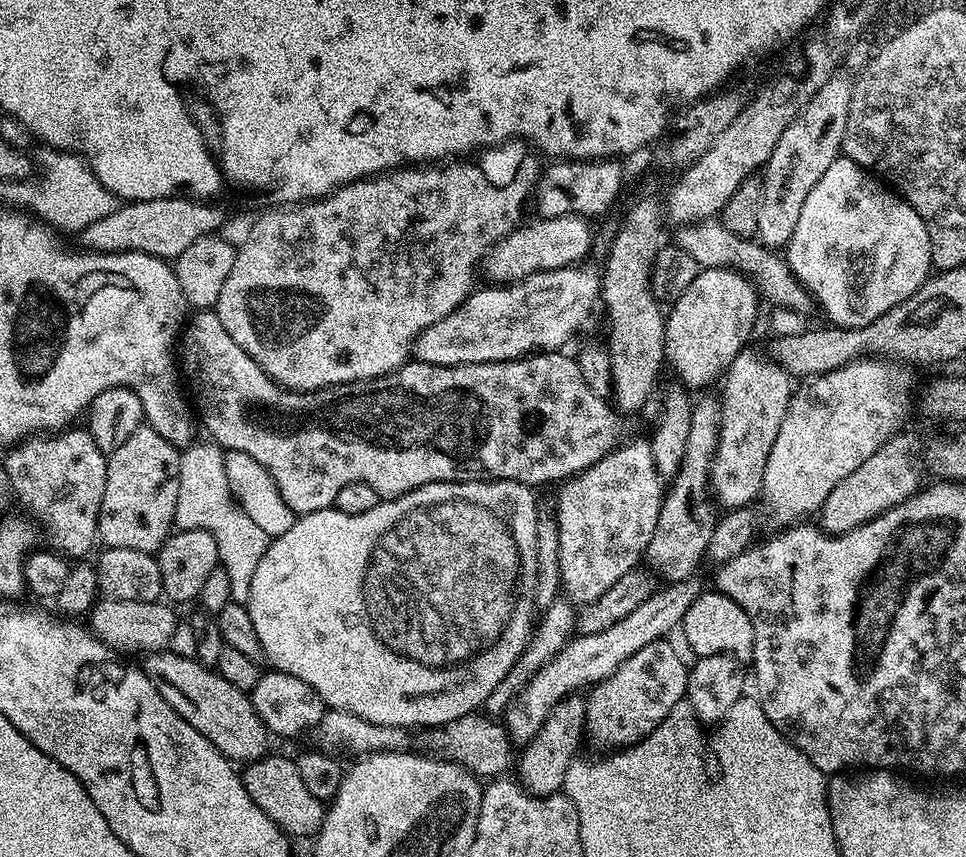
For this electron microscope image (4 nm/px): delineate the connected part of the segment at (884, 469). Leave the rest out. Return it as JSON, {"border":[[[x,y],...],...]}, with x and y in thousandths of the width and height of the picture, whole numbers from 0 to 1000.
{"border":[[[940,503],[922,509],[904,532],[896,534],[896,539],[888,544],[888,548],[884,548],[884,553],[876,553],[876,558],[872,558],[872,562],[867,562],[867,567],[863,567],[863,572],[855,576],[855,586],[847,599],[847,611],[852,620],[871,625],[873,621],[901,609],[953,573],[954,518],[948,515],[946,505]]]}

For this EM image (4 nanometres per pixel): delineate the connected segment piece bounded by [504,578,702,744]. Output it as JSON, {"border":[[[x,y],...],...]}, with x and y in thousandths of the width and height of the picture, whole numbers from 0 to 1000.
{"border":[[[717,674],[688,680],[680,685],[673,698],[665,702],[665,707],[659,707],[653,716],[644,721],[644,726],[636,726],[636,730],[623,735],[623,740],[597,741],[589,747],[588,753],[560,778],[523,826],[522,848],[528,861],[533,867],[545,868],[555,859],[578,818],[622,797],[654,763],[660,763],[665,754],[673,754],[673,749],[688,746],[693,741],[690,737],[699,733],[701,736],[708,727],[710,712],[714,712],[714,707],[718,707],[725,695],[727,683],[723,678]]]}

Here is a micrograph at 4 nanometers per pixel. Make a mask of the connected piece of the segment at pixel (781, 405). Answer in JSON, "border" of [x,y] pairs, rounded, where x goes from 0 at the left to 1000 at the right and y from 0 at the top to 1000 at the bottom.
{"border":[[[778,404],[760,418],[747,440],[749,459],[744,459],[745,505],[743,520],[733,554],[736,578],[746,594],[773,593],[778,582],[788,578],[789,553],[793,553],[793,538],[801,522],[801,511],[814,488],[814,474],[822,456],[821,440],[797,418],[782,411]]]}

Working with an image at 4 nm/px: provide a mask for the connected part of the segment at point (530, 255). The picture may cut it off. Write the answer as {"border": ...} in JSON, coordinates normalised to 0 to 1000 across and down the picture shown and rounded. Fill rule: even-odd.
{"border":[[[583,252],[561,257],[552,256],[552,261],[539,260],[520,282],[512,285],[499,305],[499,317],[506,322],[510,333],[533,331],[554,317],[590,313],[601,307],[600,303],[613,293],[615,266],[602,252]]]}

